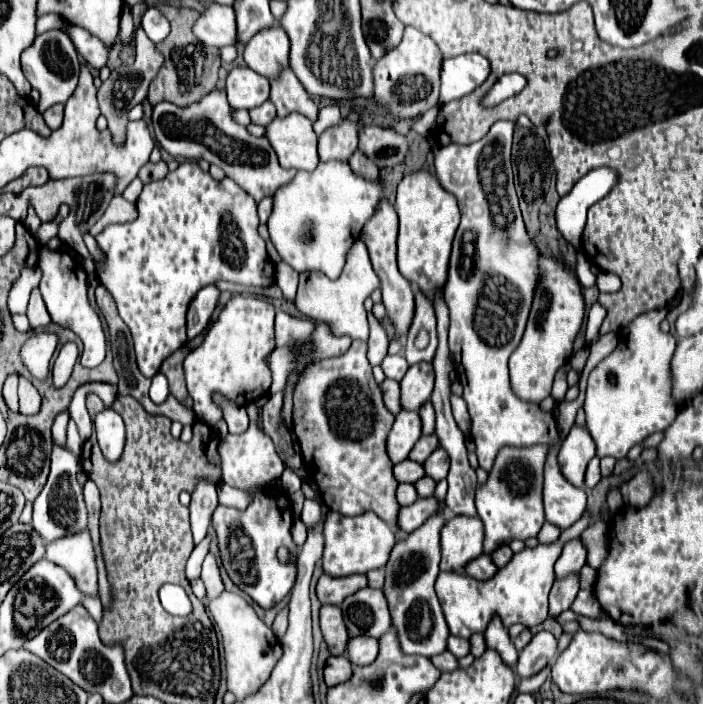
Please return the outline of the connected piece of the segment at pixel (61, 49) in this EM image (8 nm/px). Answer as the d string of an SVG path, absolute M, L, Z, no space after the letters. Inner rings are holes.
M60 28L60 30L48 30L48 32L40 34L34 40L34 44L28 50L24 50L22 70L28 78L28 82L32 84L32 88L36 88L40 92L40 102L36 106L38 112L44 112L52 104L66 104L68 98L72 96L72 92L76 90L78 72L80 72L78 52L76 52L70 36L66 34L66 30Z

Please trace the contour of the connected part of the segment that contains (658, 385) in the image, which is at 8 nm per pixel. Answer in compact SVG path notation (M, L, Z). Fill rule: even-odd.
M654 310L638 316L632 320L632 324L626 326L624 336L618 336L616 350L606 356L588 376L588 388L586 388L586 426L596 440L596 454L598 458L612 456L612 458L626 458L628 450L648 438L654 432L666 430L668 424L672 424L672 418L676 418L678 408L672 396L672 356L676 350L676 340L672 334L664 334L660 330L660 322L666 318L668 310Z

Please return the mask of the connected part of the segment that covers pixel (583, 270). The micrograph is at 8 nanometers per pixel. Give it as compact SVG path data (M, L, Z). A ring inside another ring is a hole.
M577 260L576 274L579 282L585 288L596 284L596 275L591 272L590 263L587 260Z

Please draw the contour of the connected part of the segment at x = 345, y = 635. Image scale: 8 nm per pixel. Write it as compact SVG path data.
M322 606L320 610L320 626L324 640L332 652L332 656L344 656L350 640L350 632L344 624L344 616L340 606Z

